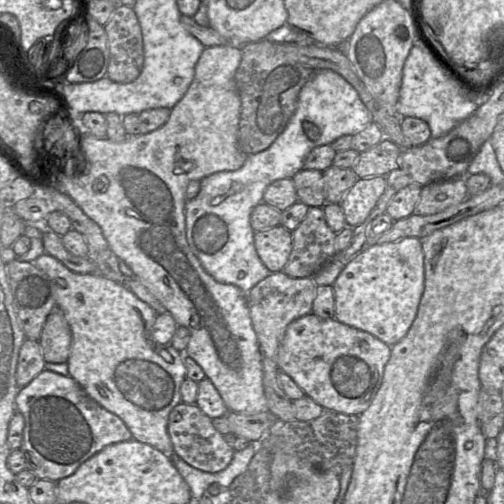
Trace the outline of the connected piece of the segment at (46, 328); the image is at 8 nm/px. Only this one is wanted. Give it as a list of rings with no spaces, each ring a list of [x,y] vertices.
[[[54,309],[43,326],[39,344],[45,362],[66,363],[71,349],[70,326],[59,309]]]

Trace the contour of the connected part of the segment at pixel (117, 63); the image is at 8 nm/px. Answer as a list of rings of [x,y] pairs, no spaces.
[[[117,5],[104,25],[109,49],[106,77],[117,83],[130,83],[142,72],[143,38],[132,7]]]

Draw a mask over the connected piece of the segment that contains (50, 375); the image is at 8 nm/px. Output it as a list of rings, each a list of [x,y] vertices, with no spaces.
[[[44,369],[29,384],[19,388],[15,406],[25,420],[22,444],[19,448],[25,457],[25,469],[38,479],[56,483],[72,475],[83,462],[107,445],[132,439],[130,430],[116,414],[92,399],[71,376],[63,376],[51,370]]]

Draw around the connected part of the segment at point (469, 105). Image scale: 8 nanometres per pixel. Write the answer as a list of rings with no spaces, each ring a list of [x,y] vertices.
[[[419,38],[410,50],[402,69],[402,80],[395,112],[401,117],[424,120],[430,127],[431,137],[446,135],[460,122],[467,119],[483,102],[483,98],[468,98],[447,69]]]

